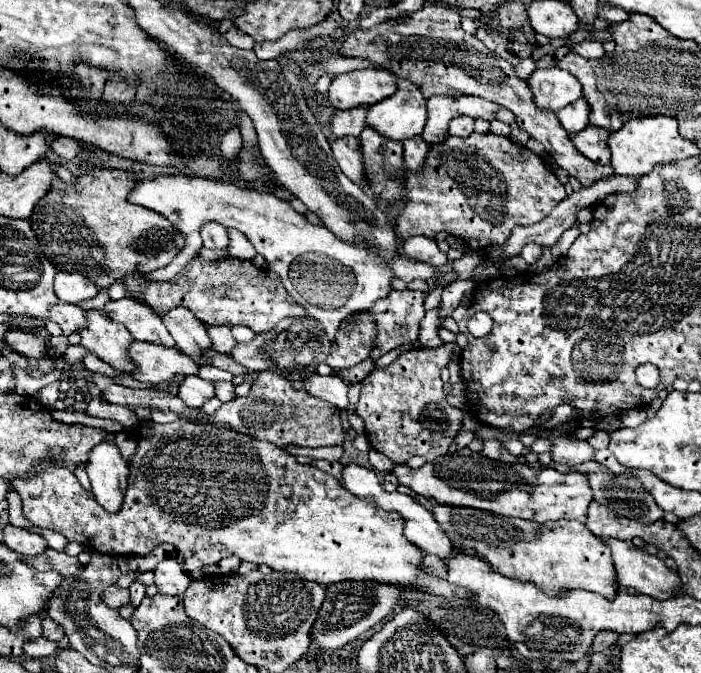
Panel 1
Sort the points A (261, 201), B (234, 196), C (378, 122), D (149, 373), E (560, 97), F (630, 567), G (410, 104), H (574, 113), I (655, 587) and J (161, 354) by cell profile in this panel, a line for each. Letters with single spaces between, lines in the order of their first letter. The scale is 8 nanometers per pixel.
A B
C G
D J
E
F I
H

